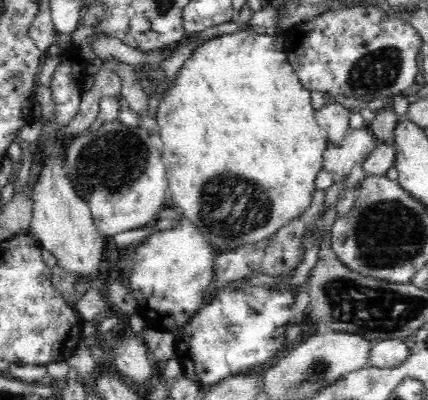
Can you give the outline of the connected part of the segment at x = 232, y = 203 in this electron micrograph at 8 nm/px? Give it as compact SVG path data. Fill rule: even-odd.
M253 27L203 41L193 51L191 59L185 61L185 65L177 73L173 87L169 89L169 93L165 93L165 97L161 99L159 111L157 111L157 121L161 127L157 141L161 145L165 163L169 165L169 191L167 193L171 195L171 203L185 215L185 219L189 219L191 223L195 223L195 227L199 227L199 233L203 233L209 239L209 245L217 251L217 255L235 253L243 245L253 245L253 247L263 245L263 241L271 241L273 237L277 237L281 227L301 219L313 203L313 193L317 191L317 175L325 167L323 163L325 163L325 151L327 151L329 137L319 127L317 109L313 109L313 105L311 105L313 103L313 99L309 95L311 91L305 89L295 67L289 63L289 57L287 57L289 53L287 53L285 45L287 45L287 35L283 35L283 33L277 33L277 37L259 35L253 31Z

